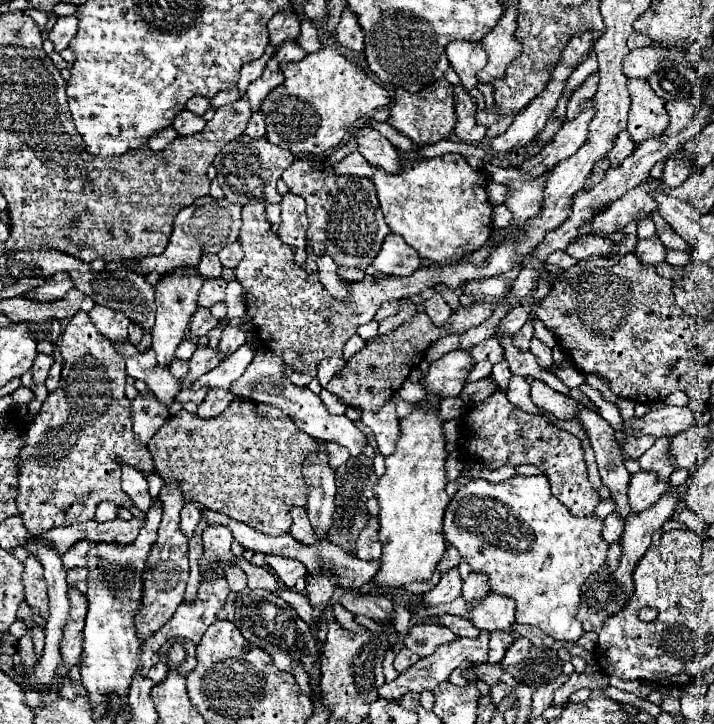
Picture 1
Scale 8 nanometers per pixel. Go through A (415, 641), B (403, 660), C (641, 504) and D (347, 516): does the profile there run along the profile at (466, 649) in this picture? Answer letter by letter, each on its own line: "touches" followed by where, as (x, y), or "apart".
A: touches (437, 647)
B: touches (410, 666)
C: apart
D: apart

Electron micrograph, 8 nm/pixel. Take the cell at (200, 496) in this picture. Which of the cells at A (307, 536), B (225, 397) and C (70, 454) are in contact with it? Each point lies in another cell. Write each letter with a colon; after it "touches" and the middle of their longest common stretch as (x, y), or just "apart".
A: touches (291, 515)
B: touches (216, 415)
C: touches (151, 457)

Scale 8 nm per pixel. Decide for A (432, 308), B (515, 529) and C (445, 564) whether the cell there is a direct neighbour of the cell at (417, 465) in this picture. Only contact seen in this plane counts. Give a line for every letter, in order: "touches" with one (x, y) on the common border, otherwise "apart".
A: apart
B: touches (442, 520)
C: touches (441, 557)

